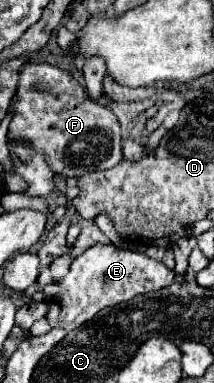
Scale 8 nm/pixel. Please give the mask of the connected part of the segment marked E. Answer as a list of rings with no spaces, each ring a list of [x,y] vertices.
[[[97,244],[87,248],[81,256],[77,256],[71,262],[69,274],[55,284],[57,286],[55,294],[53,294],[53,284],[43,288],[47,296],[45,302],[49,306],[47,318],[51,326],[73,330],[83,322],[87,322],[89,318],[93,318],[103,308],[115,306],[119,302],[127,302],[137,294],[147,294],[147,292],[167,288],[173,282],[175,282],[175,272],[169,270],[163,262],[133,250],[117,248],[113,244],[103,244],[103,246]]]

